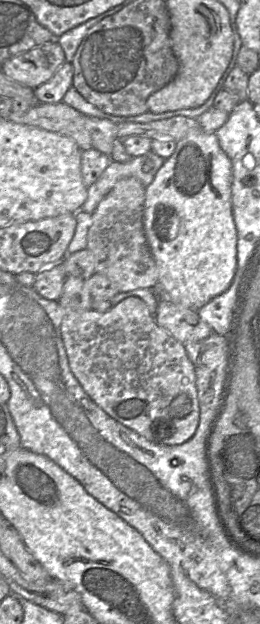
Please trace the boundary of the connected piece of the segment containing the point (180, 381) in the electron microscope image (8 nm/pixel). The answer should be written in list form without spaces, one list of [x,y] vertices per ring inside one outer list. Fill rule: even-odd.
[[[128,297],[112,306],[105,312],[98,312],[93,309],[87,310],[67,310],[62,318],[60,325],[62,341],[66,350],[69,367],[71,372],[82,386],[88,396],[111,418],[121,423],[125,427],[133,430],[146,440],[157,444],[180,445],[189,440],[195,433],[199,423],[199,405],[196,391],[195,369],[186,354],[184,345],[174,338],[167,330],[160,327],[155,317],[150,313],[148,306],[139,297]],[[159,423],[170,426],[170,430],[164,431],[168,436],[157,437],[153,432],[153,427]]]

